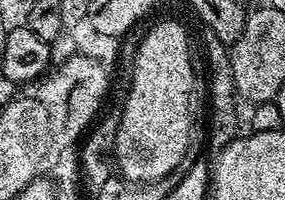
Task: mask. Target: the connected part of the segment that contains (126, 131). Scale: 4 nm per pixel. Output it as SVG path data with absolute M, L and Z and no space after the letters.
M178 22L156 23L146 35L141 35L138 50L134 54L134 61L129 67L129 70L130 87L126 90L126 99L122 98L120 102L122 105L122 115L118 120L118 126L114 132L113 157L116 159L116 166L120 171L121 177L125 178L126 181L134 183L156 183L173 172L180 162L184 160L186 150L192 145L192 139L190 139L190 125L192 125L192 119L190 117L190 93L192 92L192 84L196 80L196 74L194 74L193 64L190 63L190 38L186 35L185 28Z

